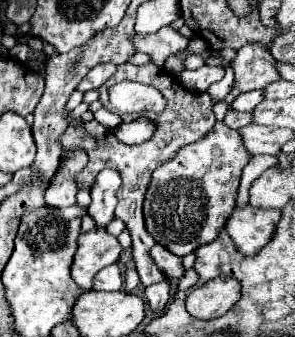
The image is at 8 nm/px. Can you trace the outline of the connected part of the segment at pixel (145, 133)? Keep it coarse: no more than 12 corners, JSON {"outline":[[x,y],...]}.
{"outline":[[147,118],[123,122],[115,136],[125,144],[139,144],[153,136]]}

